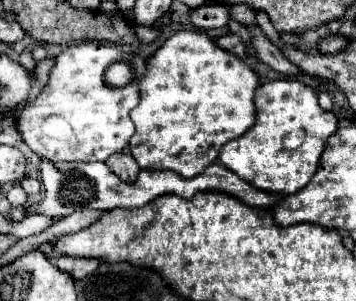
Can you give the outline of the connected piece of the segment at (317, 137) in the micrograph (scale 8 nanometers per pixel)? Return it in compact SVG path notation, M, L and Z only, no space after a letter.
M274 80L258 86L254 92L254 108L256 108L254 126L240 138L234 138L226 142L226 146L222 146L218 156L220 164L232 170L234 174L238 174L242 180L256 186L258 190L266 190L268 194L284 194L284 196L294 194L300 188L304 188L314 176L324 144L328 136L336 132L338 120L332 112L324 112L318 104L318 94L310 86L298 80Z

